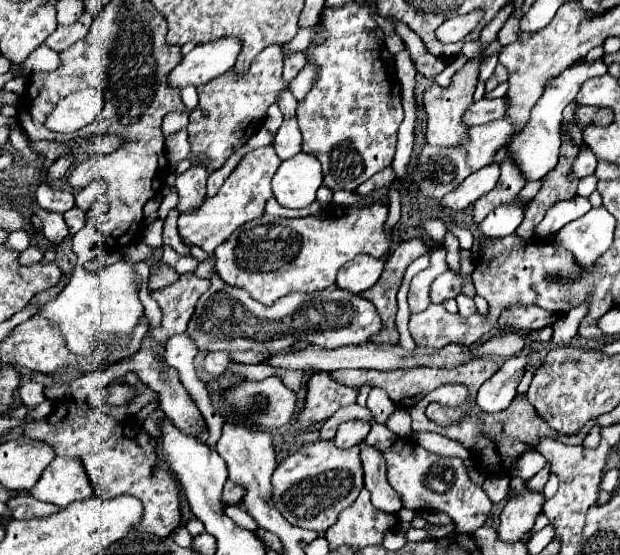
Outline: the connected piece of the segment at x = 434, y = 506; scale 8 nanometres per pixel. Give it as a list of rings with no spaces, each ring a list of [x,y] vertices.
[[[358,404],[340,408],[330,420],[326,420],[320,426],[322,440],[332,440],[342,422],[356,420],[356,418],[372,422],[372,432],[369,432],[365,442],[376,448],[386,458],[386,462],[388,462],[388,482],[402,496],[402,502],[404,502],[406,508],[416,510],[416,512],[428,512],[428,510],[444,512],[452,518],[452,522],[456,526],[456,532],[462,532],[462,534],[472,534],[476,528],[480,528],[486,522],[486,516],[492,508],[492,502],[480,486],[470,482],[468,472],[466,472],[460,458],[448,458],[448,456],[432,454],[432,452],[424,450],[422,446],[396,436],[384,424],[376,424],[366,408],[362,408]]]

